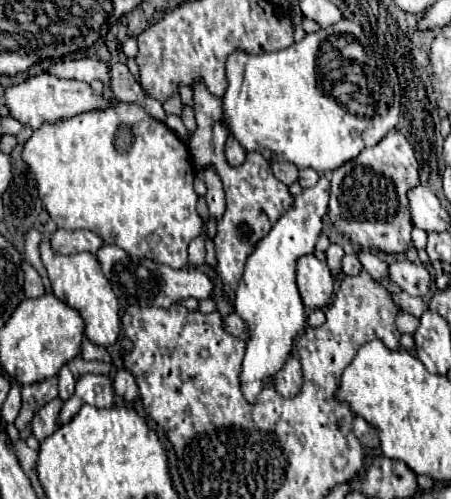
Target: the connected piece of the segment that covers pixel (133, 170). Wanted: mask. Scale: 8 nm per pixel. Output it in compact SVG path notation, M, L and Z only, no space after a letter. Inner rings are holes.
M117 103L107 109L87 111L55 123L43 123L33 131L23 149L23 161L37 179L39 197L57 227L87 229L113 243L129 255L151 255L157 263L173 269L185 267L187 245L201 233L203 219L197 215L197 193L193 191L193 163L185 143L161 121L153 119L137 103ZM117 135L125 137L127 151L117 149Z

